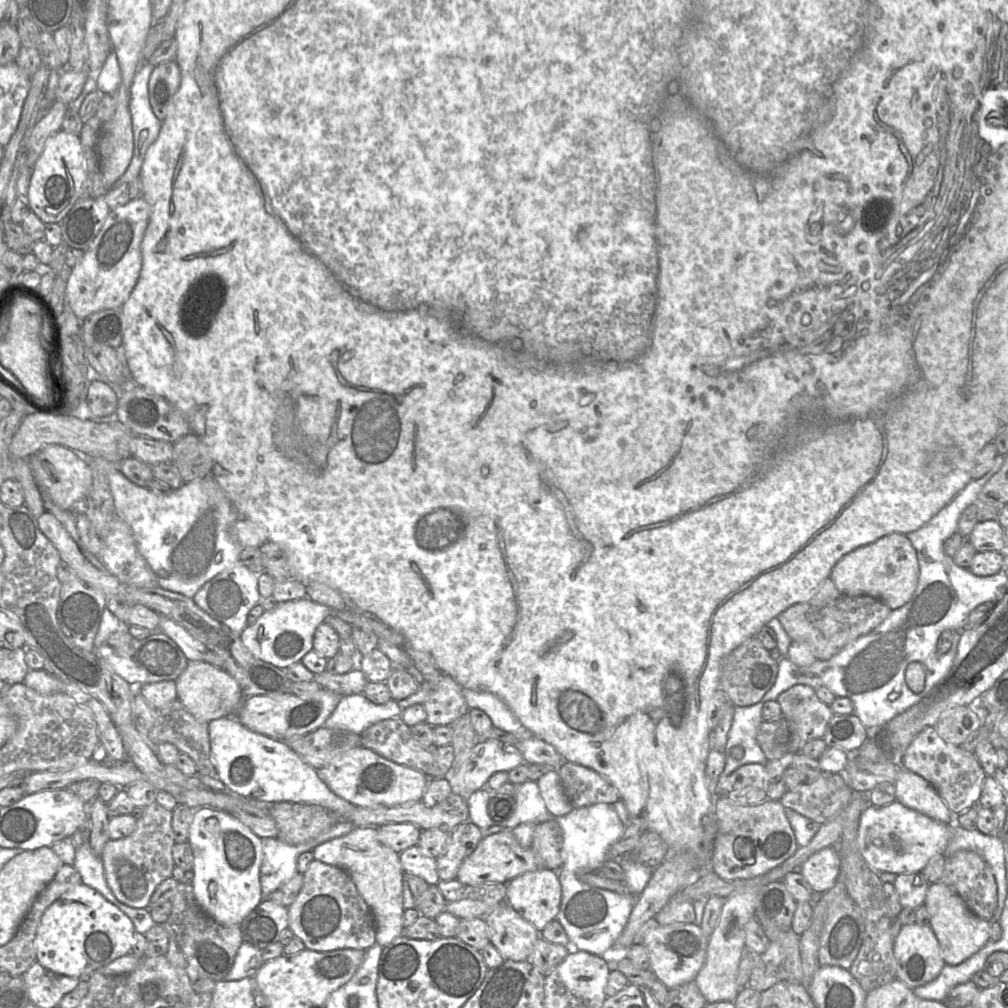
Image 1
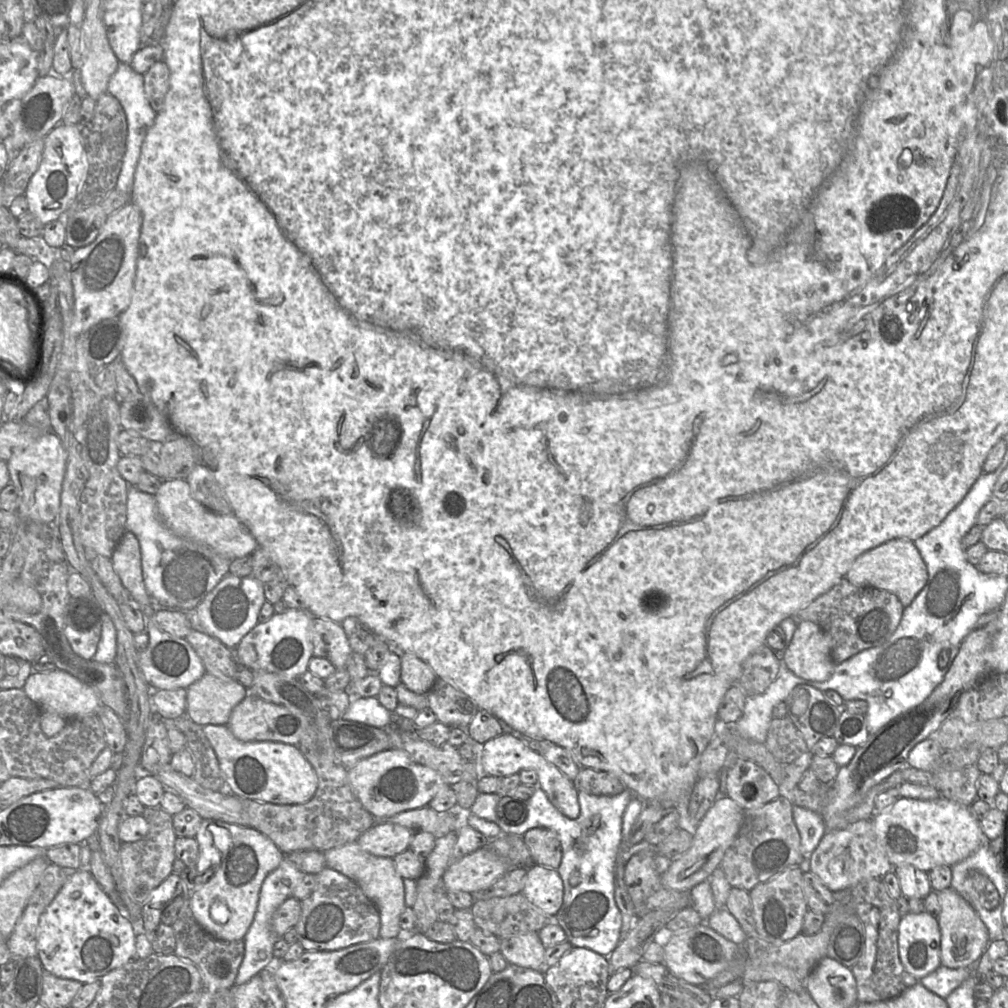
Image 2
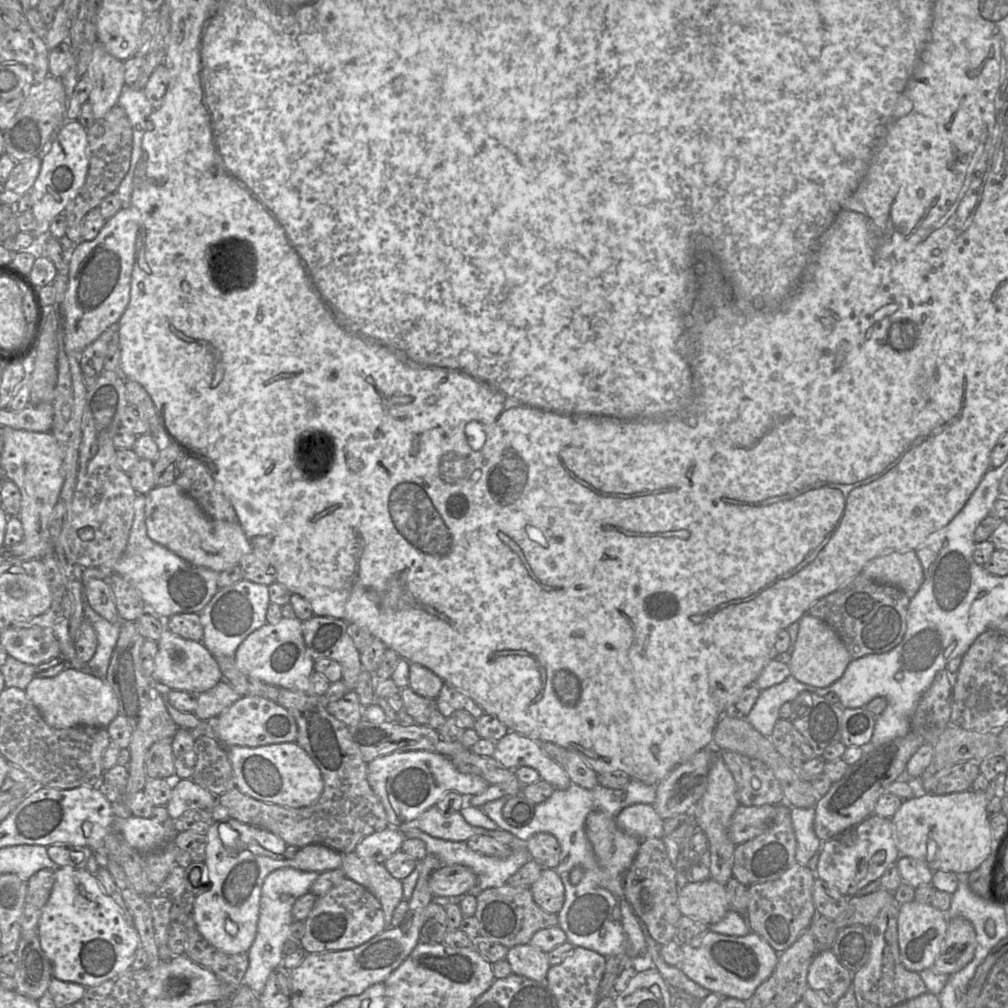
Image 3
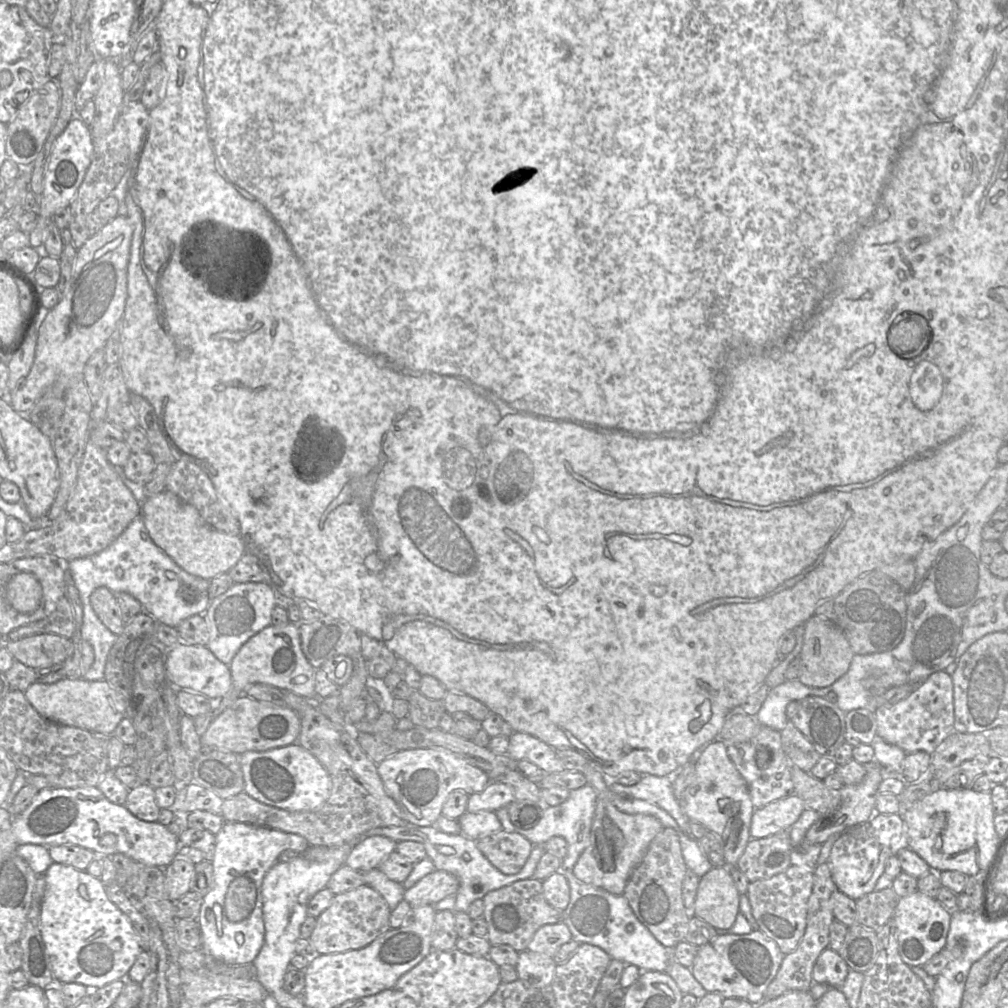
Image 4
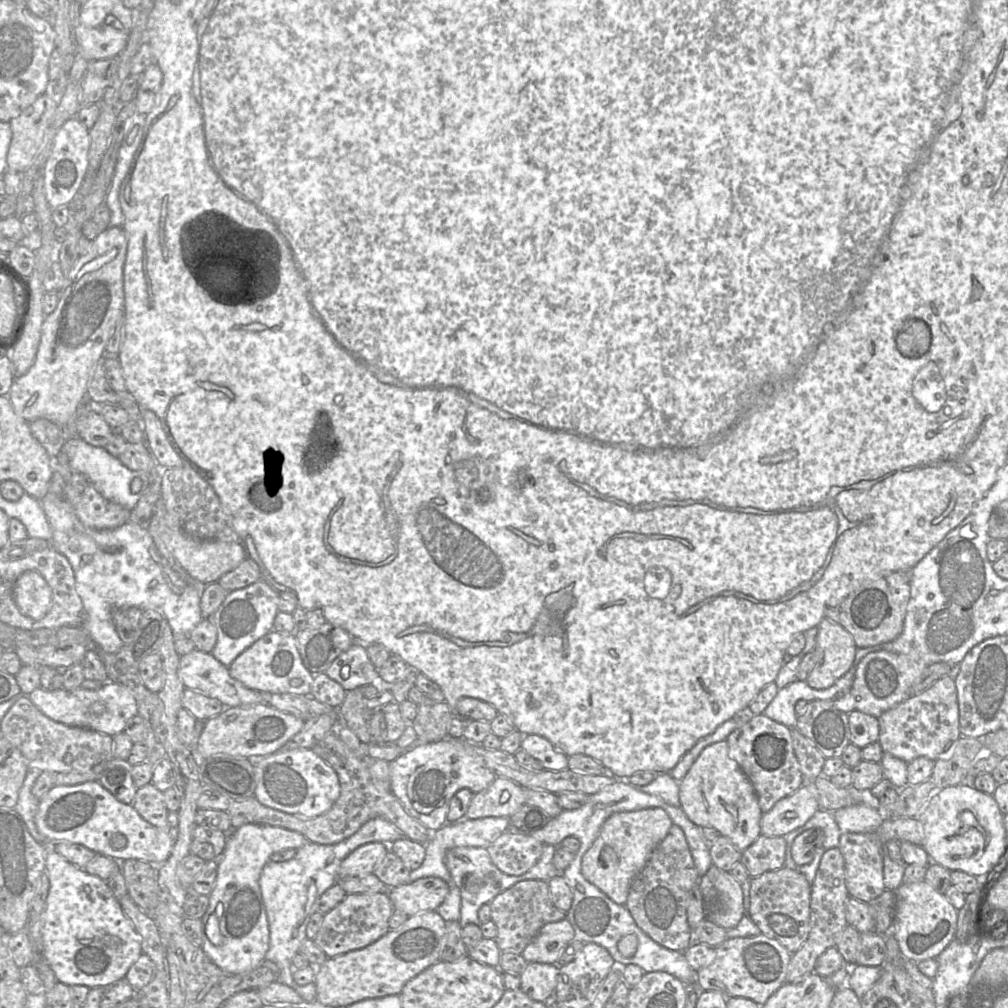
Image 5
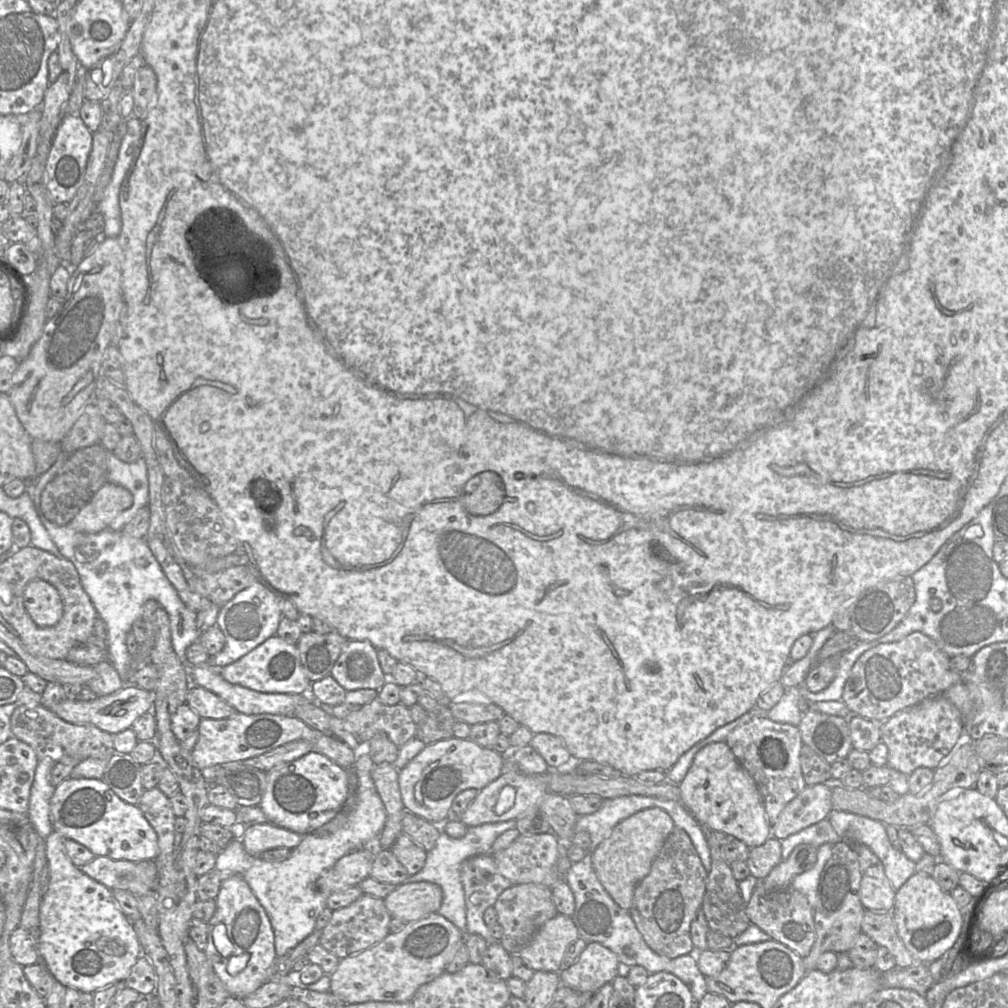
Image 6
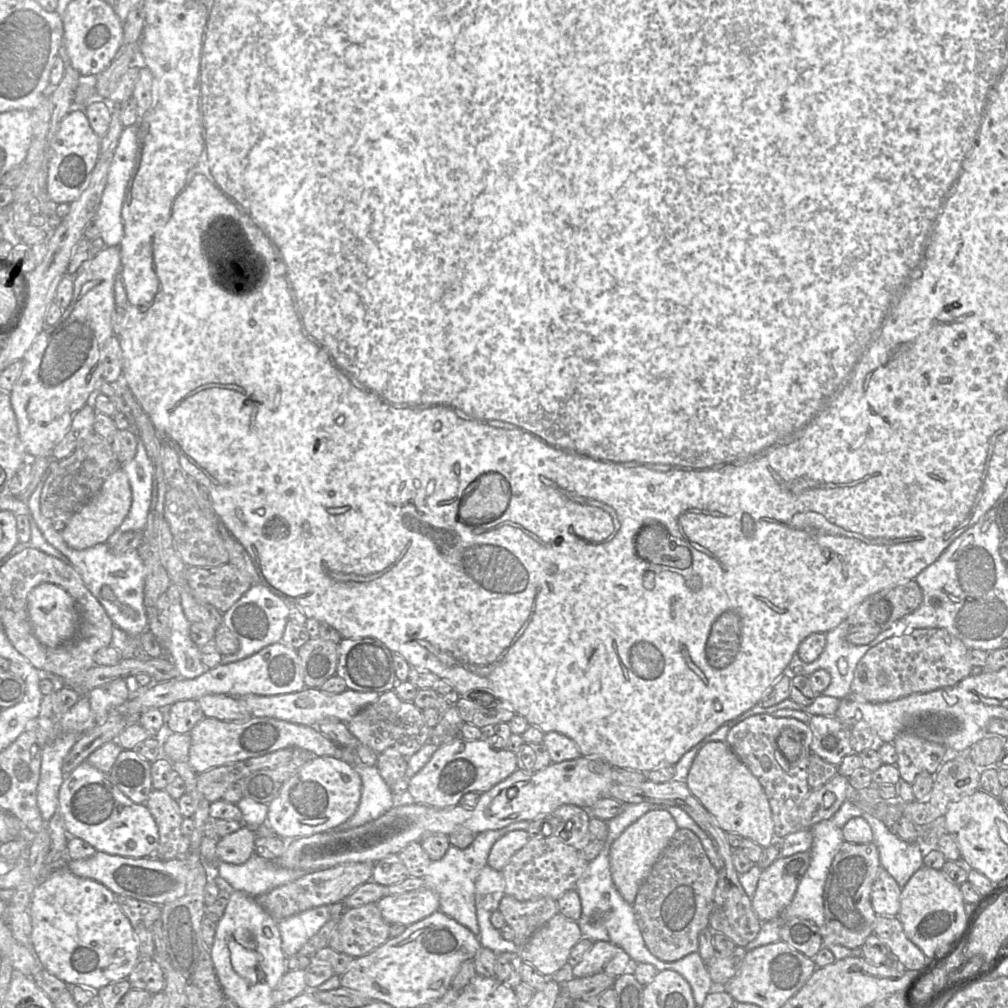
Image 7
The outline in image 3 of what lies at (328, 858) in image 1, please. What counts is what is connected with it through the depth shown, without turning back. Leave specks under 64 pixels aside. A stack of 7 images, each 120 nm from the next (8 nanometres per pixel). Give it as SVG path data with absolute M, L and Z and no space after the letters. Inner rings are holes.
M354 851L343 854L341 869L347 878L364 886L380 901L386 928L390 927L393 913L403 900L402 881L393 877L384 863L361 858Z

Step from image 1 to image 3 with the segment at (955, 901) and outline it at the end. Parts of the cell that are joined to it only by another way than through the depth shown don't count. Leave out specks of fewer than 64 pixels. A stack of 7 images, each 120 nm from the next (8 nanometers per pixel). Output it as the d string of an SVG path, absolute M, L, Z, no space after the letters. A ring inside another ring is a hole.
M962 917L948 919L945 939L932 969L951 975L964 968L974 957L976 932Z

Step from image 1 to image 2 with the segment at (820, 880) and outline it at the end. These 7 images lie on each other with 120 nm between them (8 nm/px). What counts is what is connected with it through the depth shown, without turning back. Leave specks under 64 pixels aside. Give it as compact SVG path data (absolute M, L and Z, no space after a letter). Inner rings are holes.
M862 819L841 830L826 831L801 867L803 873L810 871L817 875L833 893L851 890L866 879L881 879L895 868L876 837L871 819Z

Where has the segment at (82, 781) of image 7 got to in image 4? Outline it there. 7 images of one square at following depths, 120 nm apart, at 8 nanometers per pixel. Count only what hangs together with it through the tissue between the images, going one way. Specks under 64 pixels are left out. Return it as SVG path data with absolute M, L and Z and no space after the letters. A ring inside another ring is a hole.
M95 786L41 789L30 805L13 817L12 830L18 845L75 844L95 854L121 853L137 862L160 868L173 861L181 846L178 837L166 826L158 821L137 818L124 805L112 803Z

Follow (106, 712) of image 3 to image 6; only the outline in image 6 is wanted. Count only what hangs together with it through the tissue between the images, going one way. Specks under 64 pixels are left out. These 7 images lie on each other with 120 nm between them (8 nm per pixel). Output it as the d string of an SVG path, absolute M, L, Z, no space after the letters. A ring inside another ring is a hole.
M125 684L121 689L105 696L97 696L93 700L82 701L79 699L67 699L50 706L49 709L58 717L72 724L90 724L116 735L128 728L133 722L146 712L150 712L154 705L153 691L147 691L135 684Z

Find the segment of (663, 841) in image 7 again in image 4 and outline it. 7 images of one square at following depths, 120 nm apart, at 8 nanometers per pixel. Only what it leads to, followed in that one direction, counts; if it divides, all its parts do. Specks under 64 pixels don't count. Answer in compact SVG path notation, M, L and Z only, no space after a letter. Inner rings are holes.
M590 763L582 769L582 774L595 790L596 808L589 844L575 863L573 874L583 883L622 895L632 871L641 863L651 841L663 830L663 826L654 816L627 814L616 809L609 801L610 780Z

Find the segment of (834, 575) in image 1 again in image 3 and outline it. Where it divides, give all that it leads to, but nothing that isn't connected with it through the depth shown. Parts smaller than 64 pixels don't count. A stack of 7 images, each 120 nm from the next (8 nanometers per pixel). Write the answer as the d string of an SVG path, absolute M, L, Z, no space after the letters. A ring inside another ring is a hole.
M912 550L876 557L863 567L861 574L876 582L900 588L910 599L924 581L922 565Z

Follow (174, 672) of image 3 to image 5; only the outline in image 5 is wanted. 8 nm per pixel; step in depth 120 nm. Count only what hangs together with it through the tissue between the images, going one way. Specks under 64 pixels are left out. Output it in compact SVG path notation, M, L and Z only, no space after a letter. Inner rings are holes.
M194 649L188 654L180 656L178 676L185 688L201 692L211 698L217 699L227 707L265 703L264 693L266 692L249 689L240 681L232 678L228 667L218 661L212 653Z

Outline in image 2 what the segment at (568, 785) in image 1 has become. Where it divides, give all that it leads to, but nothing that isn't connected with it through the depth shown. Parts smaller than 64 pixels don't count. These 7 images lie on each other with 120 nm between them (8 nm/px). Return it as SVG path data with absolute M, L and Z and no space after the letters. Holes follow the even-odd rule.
M581 767L573 784L577 791L583 791L596 796L613 796L620 794L626 788L614 774Z

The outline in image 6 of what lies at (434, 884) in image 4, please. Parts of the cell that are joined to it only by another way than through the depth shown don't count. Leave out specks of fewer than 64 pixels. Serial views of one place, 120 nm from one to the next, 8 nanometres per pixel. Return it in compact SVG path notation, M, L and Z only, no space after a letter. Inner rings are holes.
M420 881L399 885L384 899L384 903L391 917L408 923L437 913L442 900L441 886L428 881Z

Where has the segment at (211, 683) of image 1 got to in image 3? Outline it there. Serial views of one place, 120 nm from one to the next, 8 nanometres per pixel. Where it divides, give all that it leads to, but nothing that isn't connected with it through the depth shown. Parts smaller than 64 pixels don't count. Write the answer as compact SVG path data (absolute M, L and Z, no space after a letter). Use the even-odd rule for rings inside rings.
M223 679L210 690L198 694L198 705L193 713L201 717L202 721L217 718L240 697L234 688Z

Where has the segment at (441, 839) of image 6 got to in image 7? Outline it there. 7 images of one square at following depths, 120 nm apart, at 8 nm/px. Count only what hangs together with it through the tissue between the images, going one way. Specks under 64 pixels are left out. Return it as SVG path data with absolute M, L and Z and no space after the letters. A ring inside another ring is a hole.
M520 821L498 830L488 830L479 833L475 836L473 843L465 849L459 849L450 845L440 860L431 862L427 874L423 877L425 887L436 892L439 896L439 910L468 928L477 937L479 937L480 928L475 905L475 881L480 871L487 865L489 852L494 843L509 832L515 830L527 831L530 822Z

